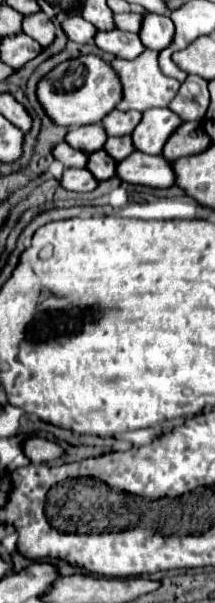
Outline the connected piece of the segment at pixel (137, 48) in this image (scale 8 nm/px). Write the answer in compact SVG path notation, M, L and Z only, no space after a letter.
M122 30L98 32L96 46L102 48L104 52L110 52L110 54L114 54L118 58L126 58L126 60L134 60L146 50L146 46L142 44L138 34L128 34Z

